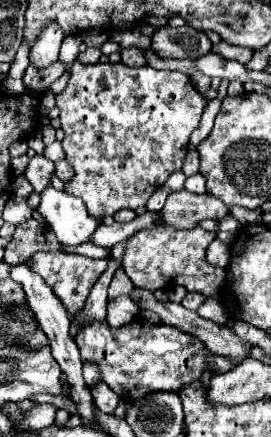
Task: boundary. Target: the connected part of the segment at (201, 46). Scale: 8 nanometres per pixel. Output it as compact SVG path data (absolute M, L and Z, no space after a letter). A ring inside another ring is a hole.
M189 25L161 27L149 39L153 53L161 59L197 59L211 53L211 41Z

